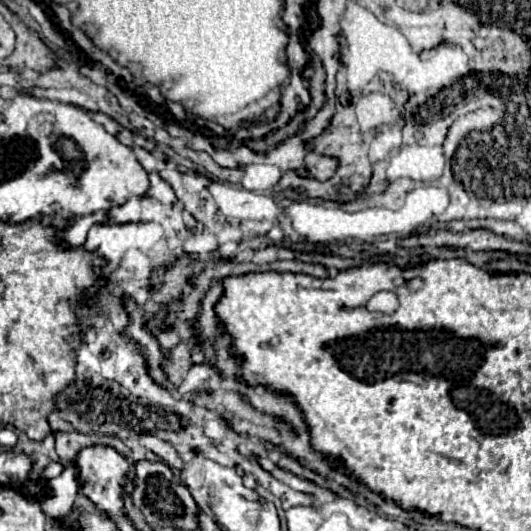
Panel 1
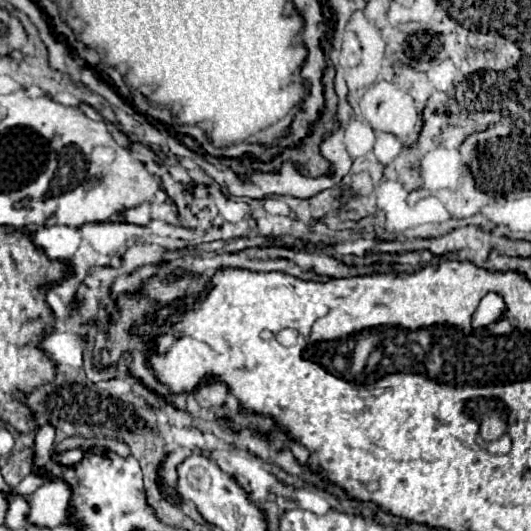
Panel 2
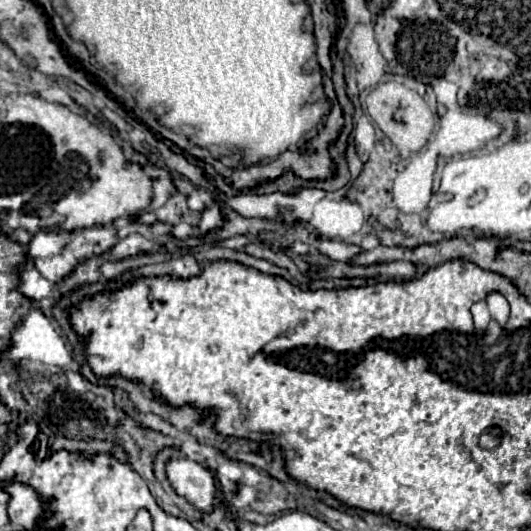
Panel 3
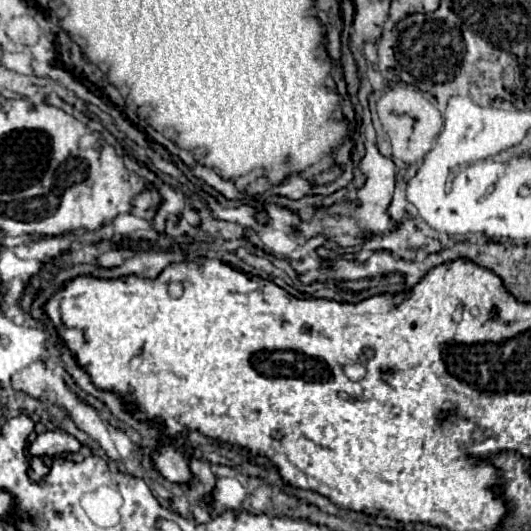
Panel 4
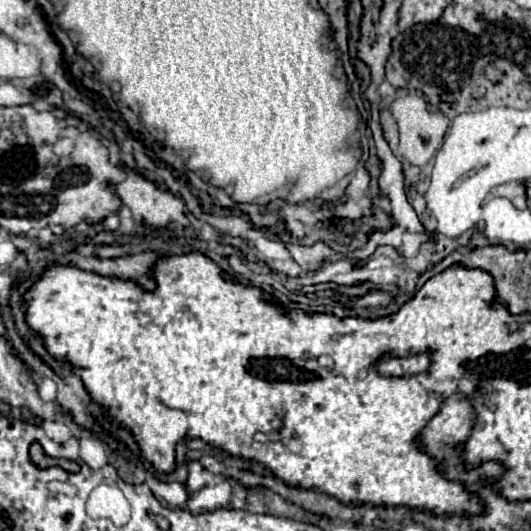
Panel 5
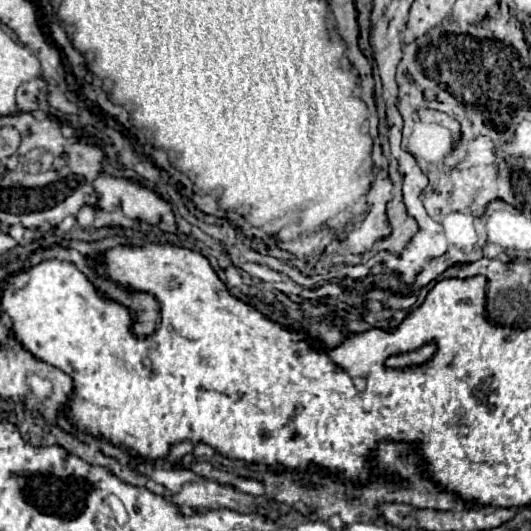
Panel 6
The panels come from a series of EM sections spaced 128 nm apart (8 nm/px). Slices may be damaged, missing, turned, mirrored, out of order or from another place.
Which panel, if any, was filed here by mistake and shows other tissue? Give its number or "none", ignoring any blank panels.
none

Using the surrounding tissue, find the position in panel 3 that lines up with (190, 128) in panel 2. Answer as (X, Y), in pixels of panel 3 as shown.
(190, 128)

